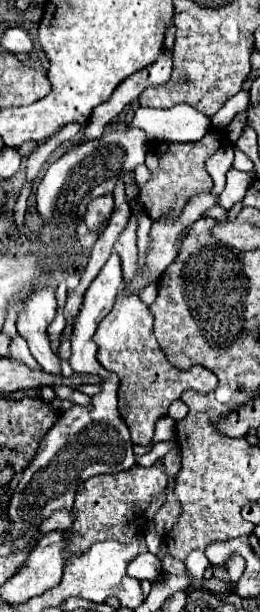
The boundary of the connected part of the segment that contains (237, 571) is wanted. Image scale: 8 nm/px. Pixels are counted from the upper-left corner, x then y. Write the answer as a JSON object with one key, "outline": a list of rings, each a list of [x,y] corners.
{"outline":[[[232,554],[232,556],[226,560],[224,568],[226,568],[226,572],[228,572],[228,582],[230,582],[230,584],[236,584],[244,572],[244,559],[240,555]]]}

